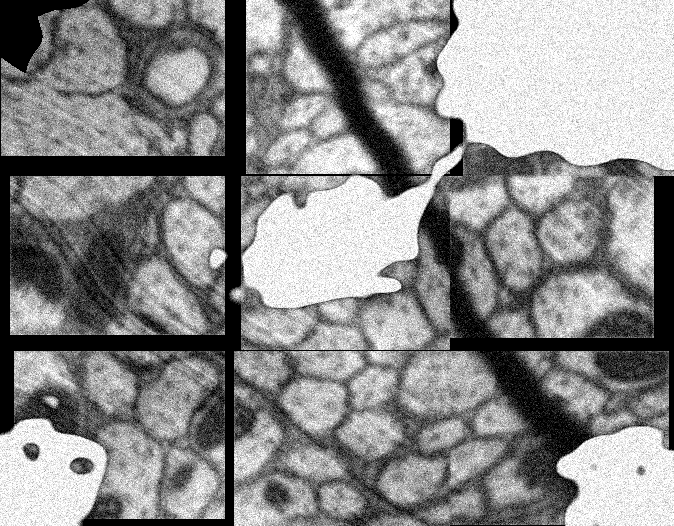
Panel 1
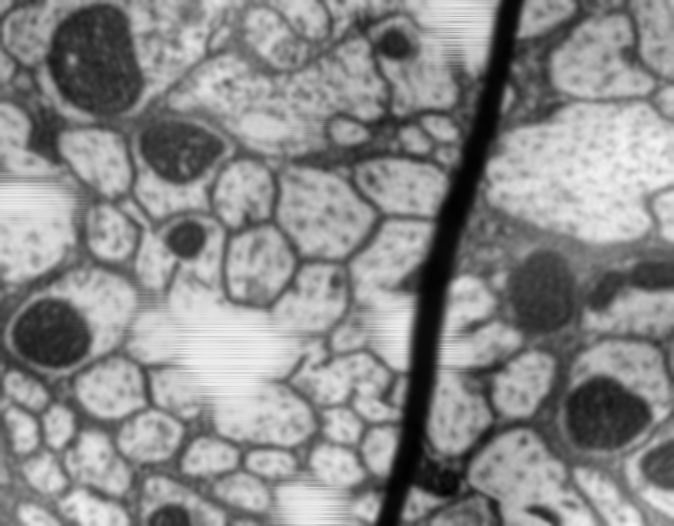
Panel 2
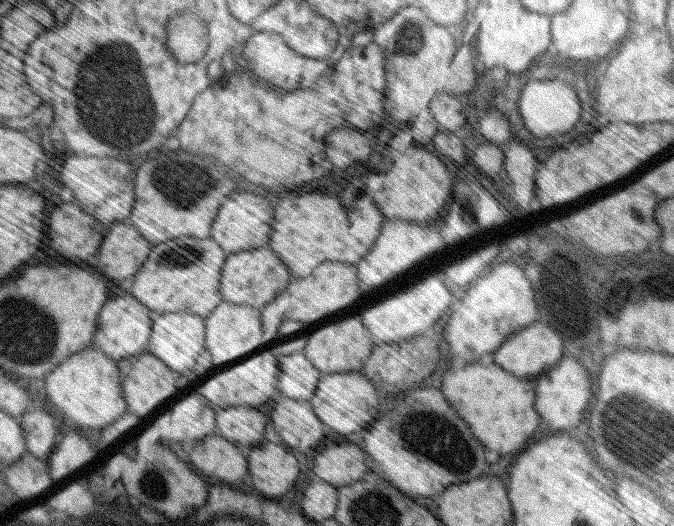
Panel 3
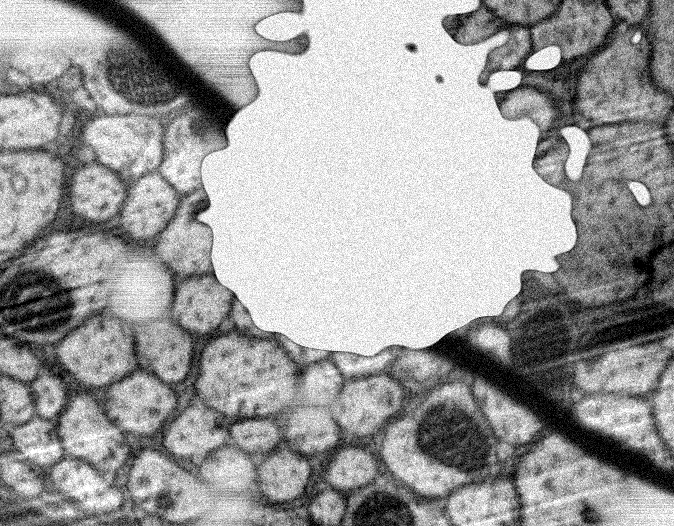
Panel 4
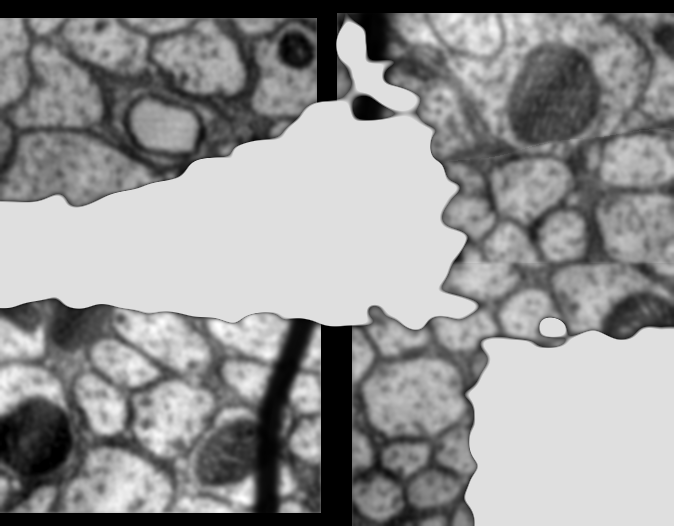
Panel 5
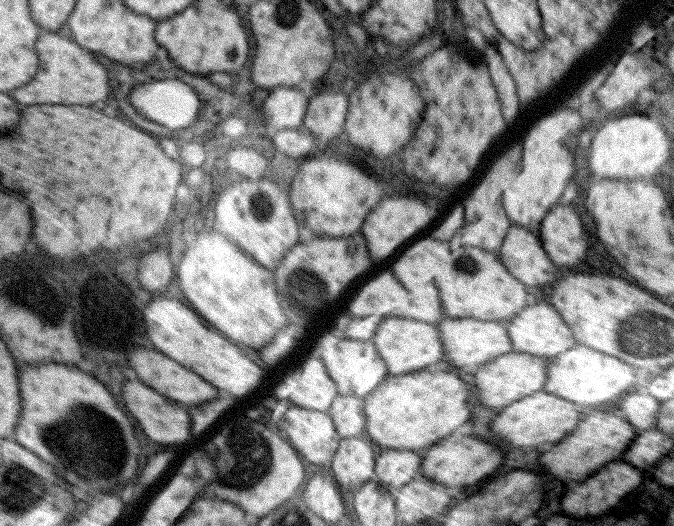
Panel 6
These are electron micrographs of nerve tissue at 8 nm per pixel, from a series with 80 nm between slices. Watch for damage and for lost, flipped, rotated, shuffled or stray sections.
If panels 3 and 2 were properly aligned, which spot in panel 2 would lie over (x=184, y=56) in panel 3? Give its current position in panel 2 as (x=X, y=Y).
(x=183, y=26)

